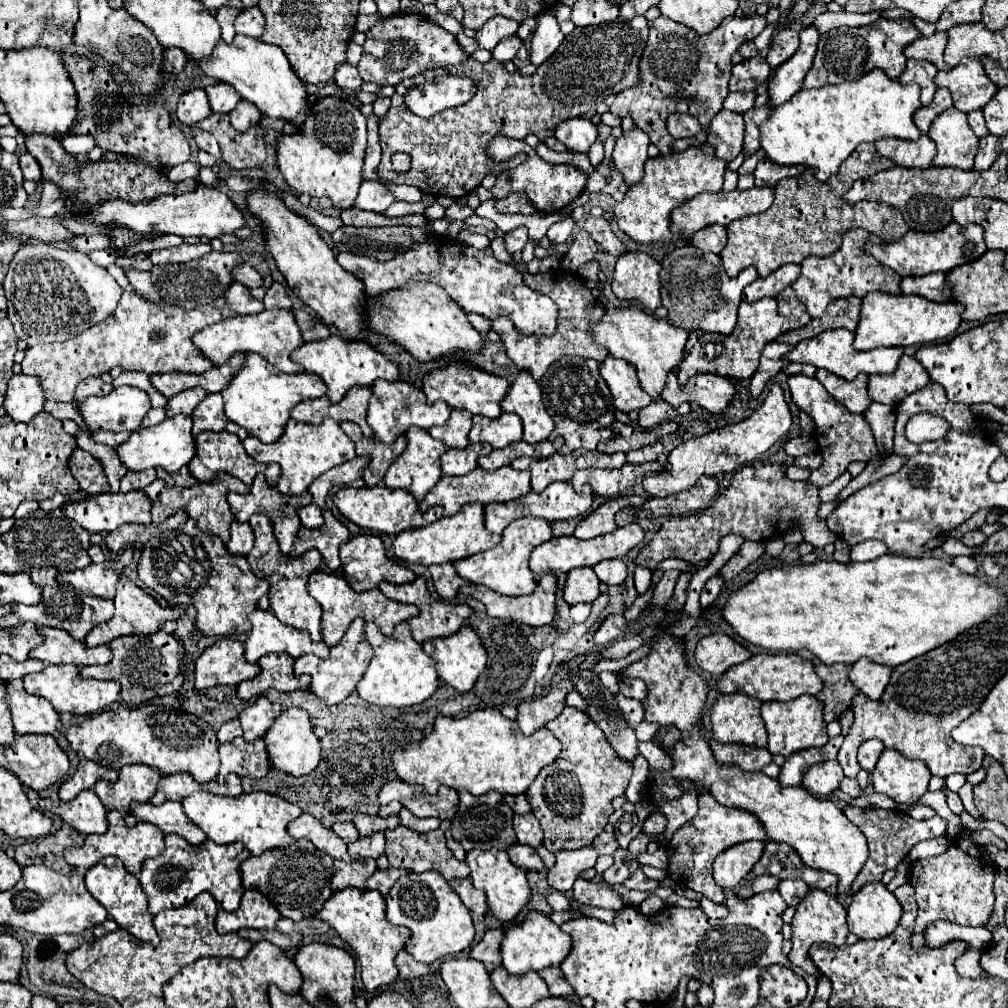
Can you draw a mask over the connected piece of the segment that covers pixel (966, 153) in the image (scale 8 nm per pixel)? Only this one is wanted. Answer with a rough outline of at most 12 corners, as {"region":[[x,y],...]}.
{"region":[[947,108],[933,120],[933,166],[971,170],[979,138],[967,114]]}

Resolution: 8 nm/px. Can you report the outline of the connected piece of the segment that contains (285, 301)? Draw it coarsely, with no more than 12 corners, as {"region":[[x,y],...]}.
{"region":[[281,282],[267,288],[265,308],[291,308],[291,300]]}

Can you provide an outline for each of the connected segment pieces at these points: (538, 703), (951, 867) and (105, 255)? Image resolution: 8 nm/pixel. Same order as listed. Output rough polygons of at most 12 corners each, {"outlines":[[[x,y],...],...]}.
{"outlines":[[[569,678],[547,696],[517,706],[525,736],[557,718],[573,690]],[[969,840],[911,864],[913,948],[937,920],[985,926],[995,866]],[[113,250],[91,252],[89,258],[99,266],[115,262]]]}

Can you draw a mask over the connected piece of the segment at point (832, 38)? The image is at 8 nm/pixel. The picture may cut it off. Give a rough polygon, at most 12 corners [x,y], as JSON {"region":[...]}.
{"region":[[907,18],[821,34],[801,88],[903,74]]}

